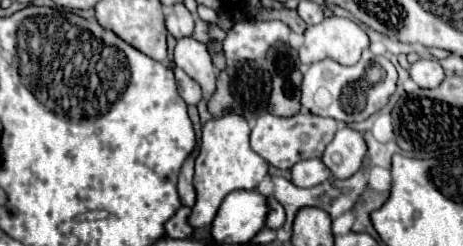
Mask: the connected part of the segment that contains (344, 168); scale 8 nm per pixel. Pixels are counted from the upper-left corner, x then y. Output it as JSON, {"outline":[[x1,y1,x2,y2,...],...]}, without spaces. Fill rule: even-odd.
{"outline":[[343,127,335,133,333,141,325,147,321,161,327,165,333,177,349,179,353,173,359,171,365,153,367,153,367,145,363,133]]}

